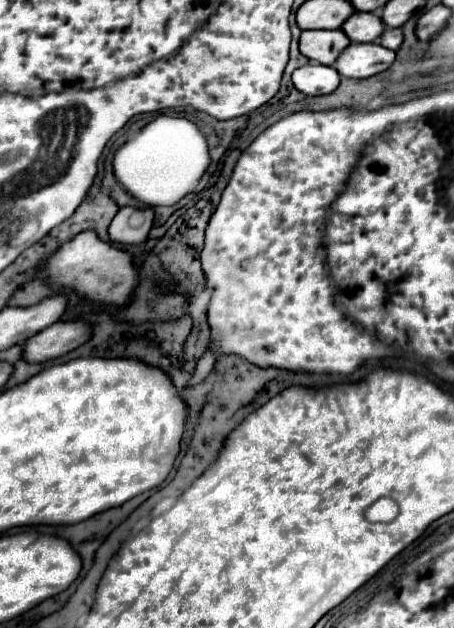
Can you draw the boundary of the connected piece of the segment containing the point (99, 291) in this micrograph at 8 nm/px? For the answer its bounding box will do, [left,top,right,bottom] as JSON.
[43,232,139,306]

